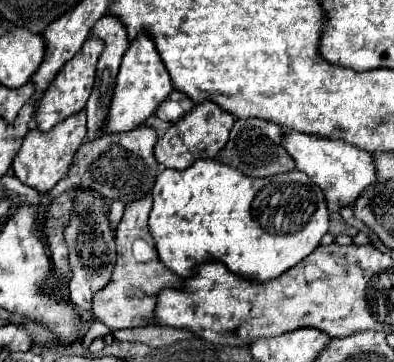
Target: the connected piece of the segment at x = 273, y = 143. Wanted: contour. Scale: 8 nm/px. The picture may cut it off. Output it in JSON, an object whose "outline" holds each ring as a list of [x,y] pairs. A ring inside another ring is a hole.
{"outline":[[[247,118],[247,120],[237,120],[231,128],[231,138],[225,144],[225,148],[219,152],[219,160],[251,178],[263,178],[263,176],[273,176],[273,174],[283,174],[295,170],[293,158],[287,154],[287,150],[281,146],[281,136],[283,128],[259,120],[259,118]]]}

